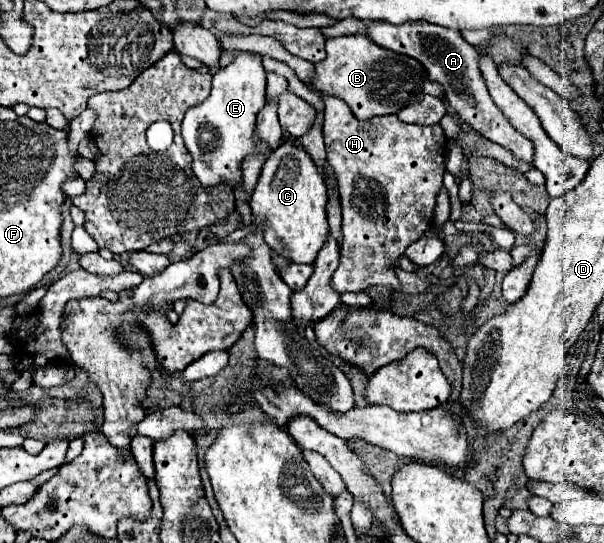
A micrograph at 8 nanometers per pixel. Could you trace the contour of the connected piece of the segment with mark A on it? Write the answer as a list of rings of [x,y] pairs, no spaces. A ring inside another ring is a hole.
[[[372,20],[372,22],[368,22],[366,36],[382,48],[388,48],[392,52],[406,54],[406,56],[420,60],[428,68],[430,80],[440,82],[444,86],[446,100],[458,112],[460,120],[468,122],[474,130],[484,134],[488,140],[508,148],[520,160],[532,162],[532,144],[528,144],[528,140],[524,140],[524,136],[520,136],[508,124],[508,120],[504,120],[504,116],[500,116],[500,110],[496,108],[496,104],[492,104],[484,78],[480,76],[480,70],[476,68],[476,50],[462,38],[462,34],[458,30],[450,30],[450,28],[430,24],[424,20],[404,22],[404,24]]]

